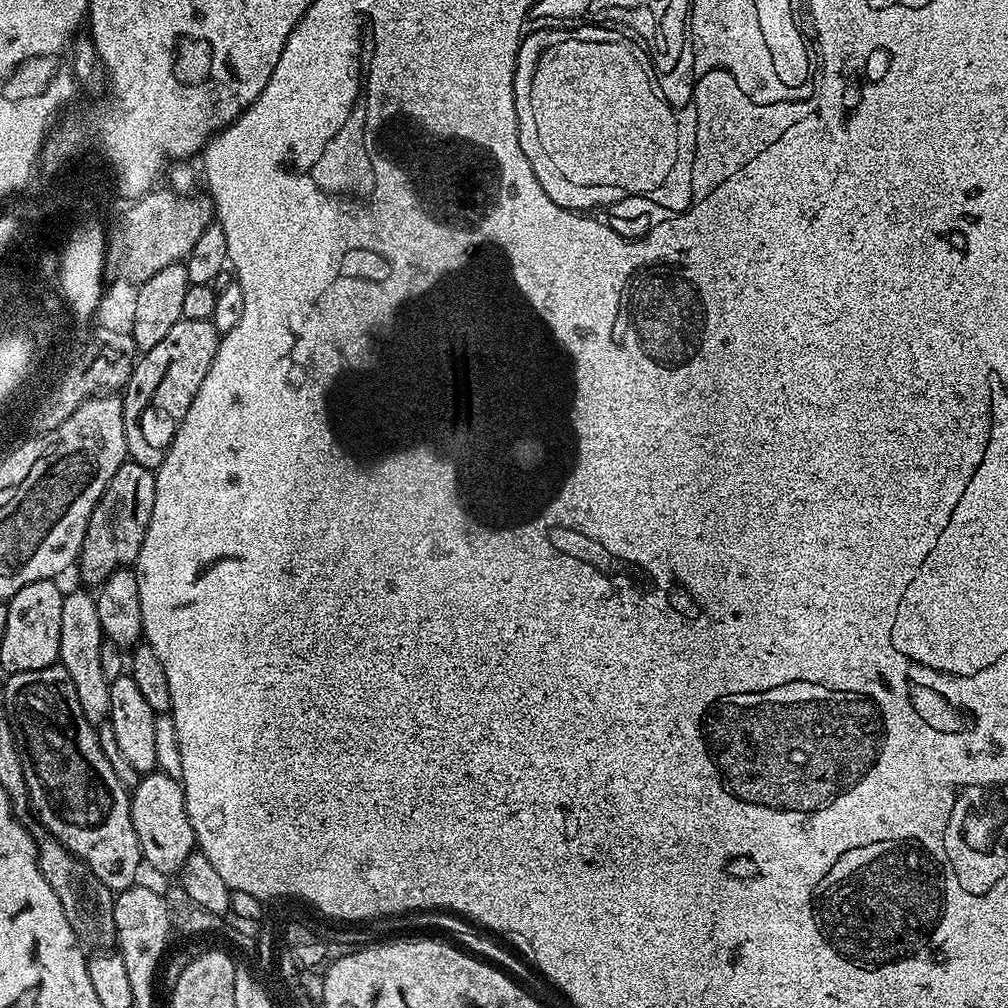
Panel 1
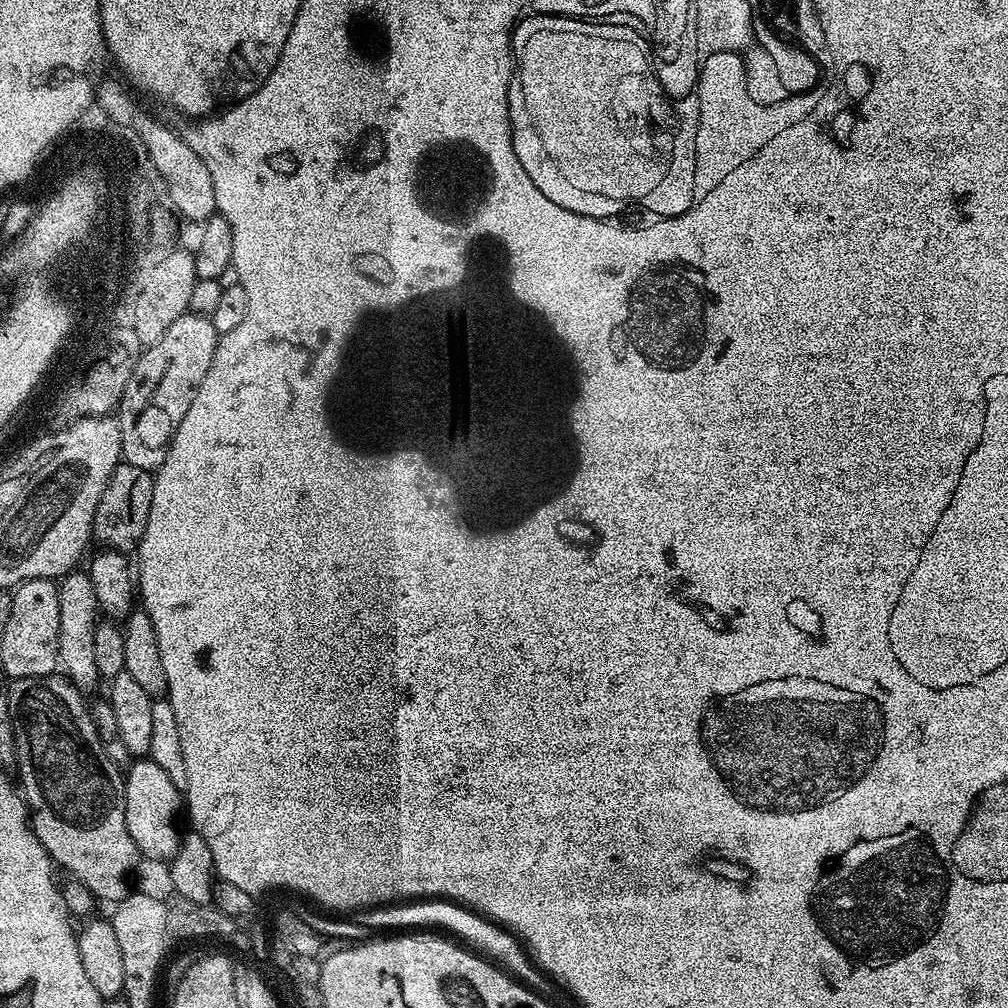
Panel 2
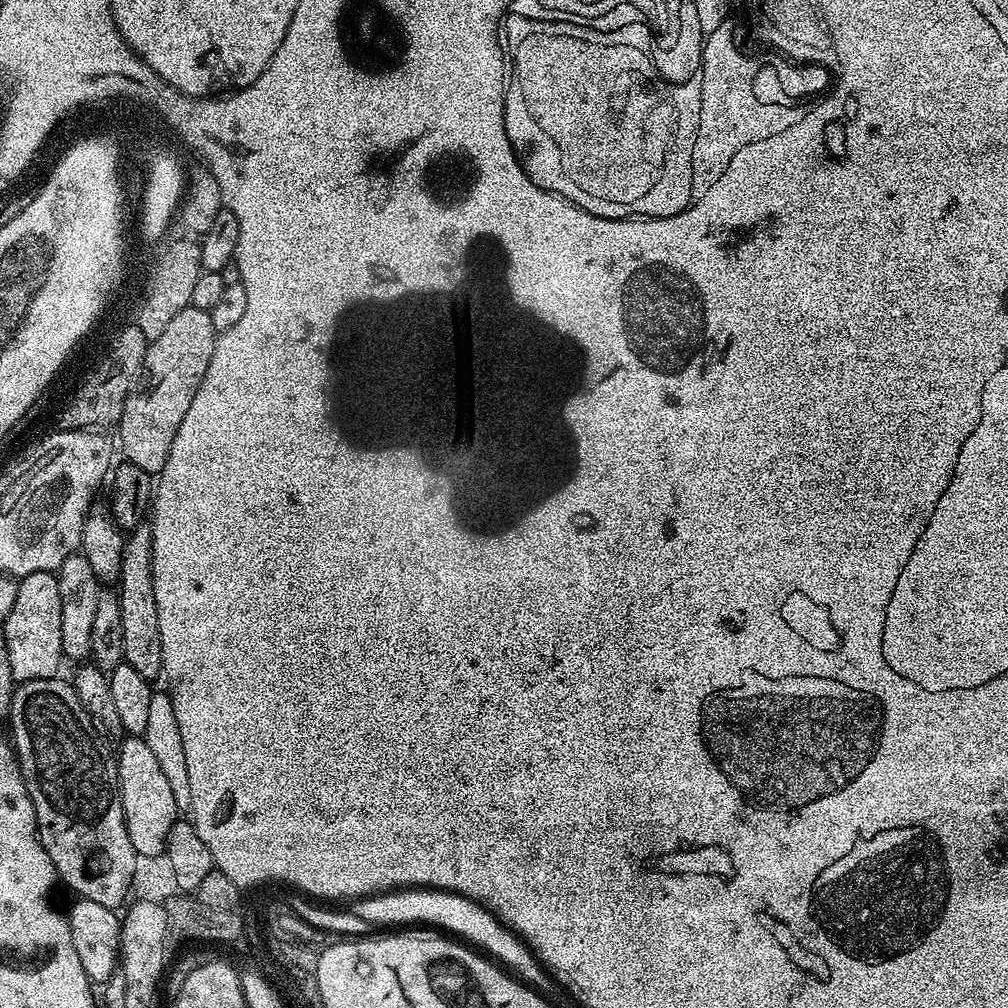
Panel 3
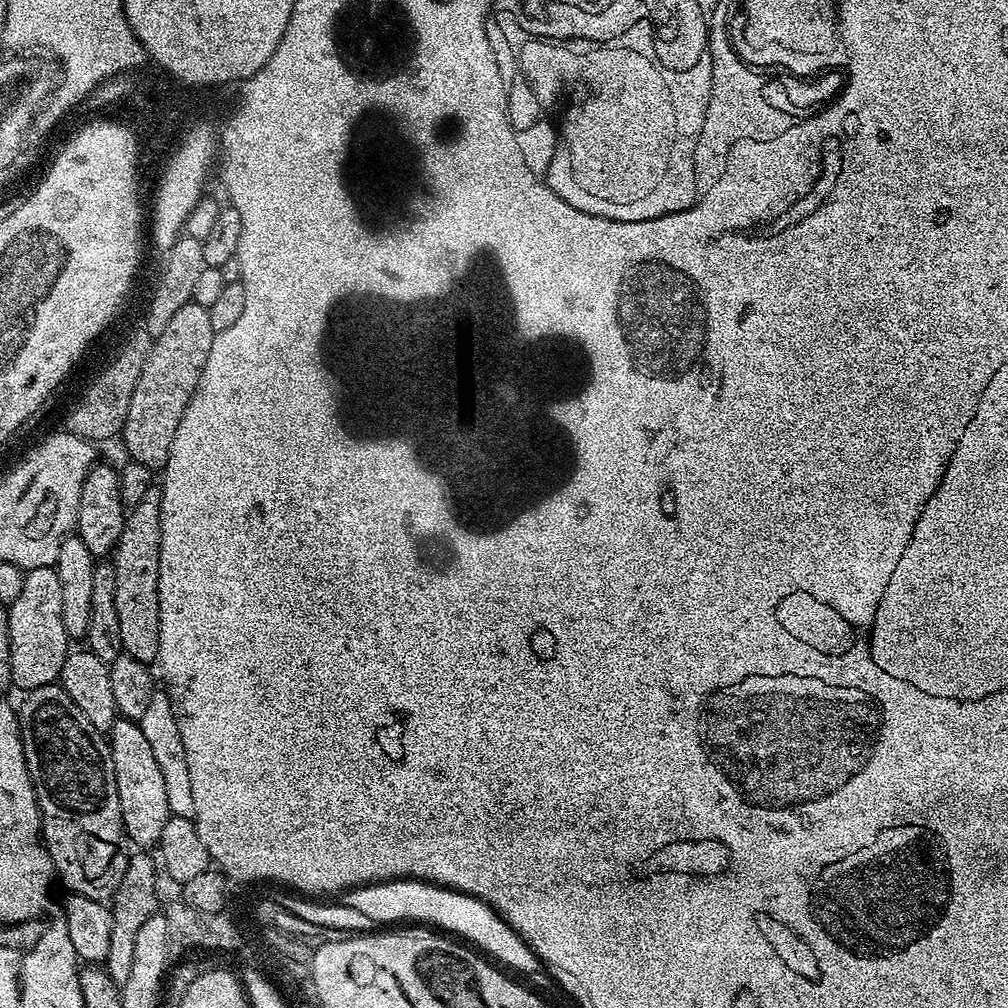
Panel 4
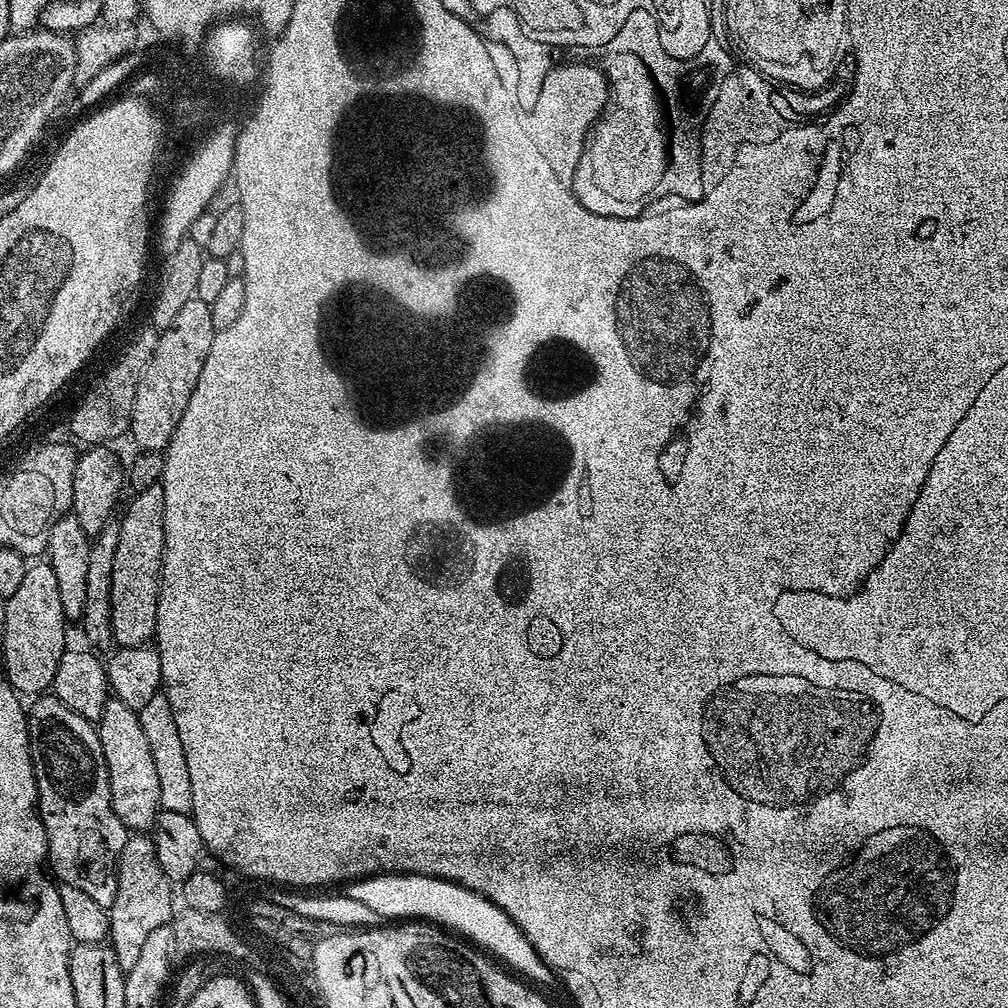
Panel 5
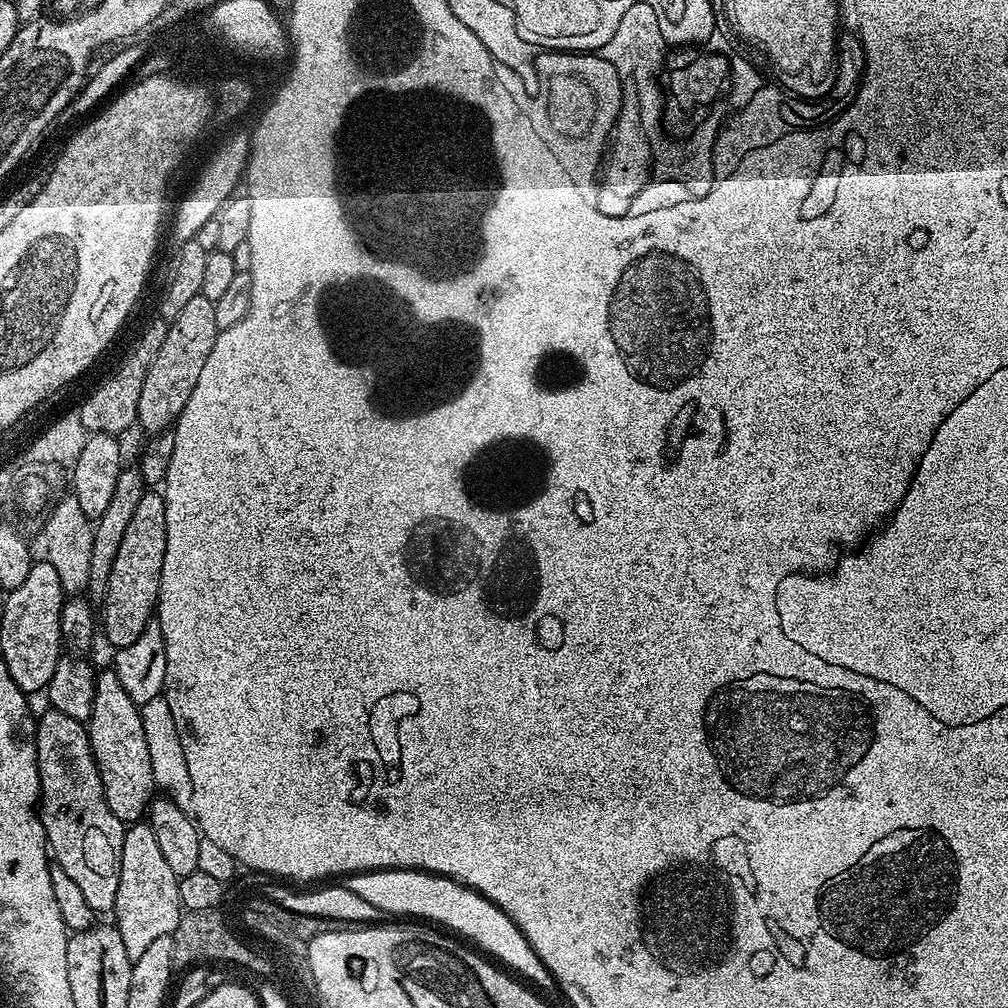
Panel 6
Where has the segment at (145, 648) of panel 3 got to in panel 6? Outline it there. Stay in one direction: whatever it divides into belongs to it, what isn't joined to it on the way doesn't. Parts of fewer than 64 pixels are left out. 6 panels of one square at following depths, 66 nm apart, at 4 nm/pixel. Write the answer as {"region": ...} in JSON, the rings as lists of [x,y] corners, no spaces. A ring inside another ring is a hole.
{"region":[[[145,490],[130,514],[126,534],[118,546],[114,566],[110,566],[110,582],[105,590],[104,636],[112,643],[113,649],[130,646],[138,634],[146,628],[146,622],[153,619],[156,602],[160,598],[160,579],[162,578],[162,558],[166,554],[166,506],[163,495],[156,490]]]}

